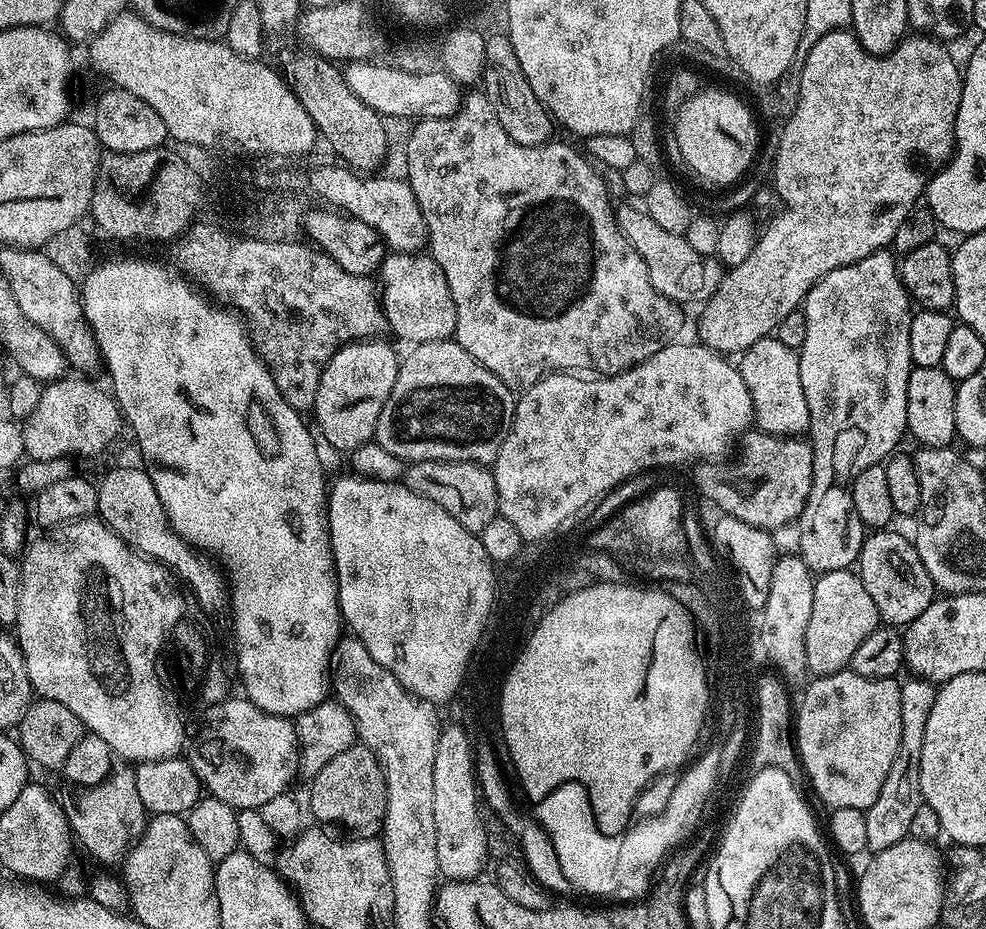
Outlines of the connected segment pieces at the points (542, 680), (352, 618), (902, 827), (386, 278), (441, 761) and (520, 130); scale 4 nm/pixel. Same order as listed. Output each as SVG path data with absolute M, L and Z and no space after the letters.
M600 583L590 586L590 591L573 594L572 600L558 602L549 609L546 618L538 622L538 630L528 633L518 655L504 672L499 700L500 734L507 748L507 759L512 759L512 764L516 767L516 776L520 779L521 790L532 799L532 802L538 802L549 796L558 786L569 782L581 784L588 792L598 830L602 834L617 838L623 837L633 823L632 807L635 806L640 791L659 772L664 772L667 768L679 769L693 755L692 747L695 746L696 739L704 728L704 715L707 717L710 712L710 691L708 676L705 672L705 657L700 648L696 649L698 628L691 611L668 590L659 592L656 589L659 587L656 586L635 588L632 584L635 583Z
M344 474L331 485L328 493L328 533L332 543L332 557L336 563L336 585L340 599L340 615L343 623L352 627L351 635L370 650L370 658L378 662L404 689L422 700L437 702L448 700L457 695L458 686L464 682L464 667L468 660L468 648L472 648L472 640L476 640L476 632L480 632L480 623L484 620L484 612L488 612L488 600L498 595L498 576L494 571L492 559L482 550L482 542L477 533L466 530L458 518L450 518L442 506L430 502L430 498L422 498L422 494L414 494L403 482L378 482L368 480L365 476Z
M908 678L908 681L898 688L898 705L900 704L900 736L896 740L896 753L894 762L890 765L890 774L886 774L886 782L882 782L882 790L878 794L874 806L866 809L866 849L869 853L875 854L894 846L894 842L902 842L909 839L908 831L910 822L922 803L920 795L920 759L922 758L922 734L926 730L926 722L930 719L930 709L934 707L937 685L931 680L919 678Z
M392 252L385 255L378 273L382 285L382 307L387 327L413 345L447 340L456 330L456 303L450 294L446 274L431 255Z
M460 726L445 727L438 738L438 750L434 750L434 834L438 846L440 876L452 882L477 879L484 863L490 860L484 820L476 800L476 773L474 763L468 758L464 729Z
M496 34L486 40L486 67L482 83L483 91L494 106L494 114L498 114L498 122L502 122L502 130L506 130L514 142L522 146L538 146L553 139L552 115L538 100L538 94L530 90L530 82L526 82L526 74L522 74L522 66L518 62L518 54L514 54L514 46L506 34Z

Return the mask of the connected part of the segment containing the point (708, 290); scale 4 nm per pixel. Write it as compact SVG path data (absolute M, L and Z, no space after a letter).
M620 208L617 213L621 231L638 250L650 270L651 281L654 286L681 306L687 304L703 305L718 290L726 268L716 256L703 256L686 242L686 238L678 234L670 234L648 216L647 211L636 208Z

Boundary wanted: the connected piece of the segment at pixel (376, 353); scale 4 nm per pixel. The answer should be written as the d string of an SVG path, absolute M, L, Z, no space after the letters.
M369 338L363 342L353 342L350 344L345 344L344 347L339 348L339 350L334 353L330 358L330 362L322 370L320 375L320 381L318 382L318 390L316 391L316 407L314 409L314 415L316 415L316 425L315 427L322 434L326 434L326 439L329 440L330 446L334 446L341 452L341 454L350 454L358 446L369 443L376 435L376 427L378 426L378 418L382 414L382 406L386 406L386 398L390 398L390 390L394 390L394 382L398 378L400 373L401 361L396 360L396 352L388 344L383 344L383 339L380 338Z

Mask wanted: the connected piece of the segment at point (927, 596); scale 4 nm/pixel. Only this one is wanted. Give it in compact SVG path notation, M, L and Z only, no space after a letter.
M876 530L865 535L858 574L862 578L862 586L866 586L870 598L874 598L874 606L878 606L881 621L888 626L907 626L932 604L934 585L926 566L922 566L922 558L918 558L915 543L902 533L892 531Z

